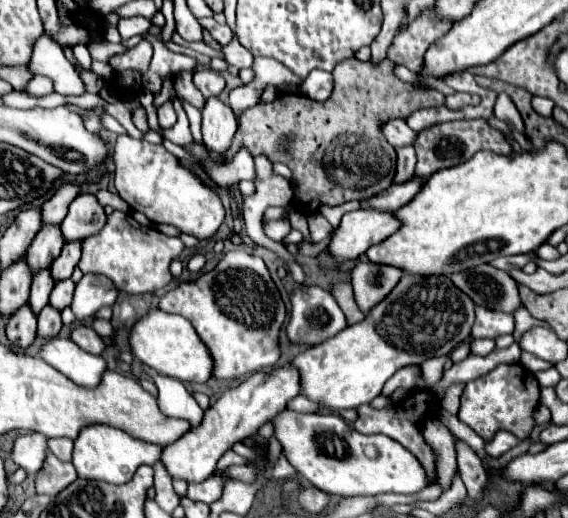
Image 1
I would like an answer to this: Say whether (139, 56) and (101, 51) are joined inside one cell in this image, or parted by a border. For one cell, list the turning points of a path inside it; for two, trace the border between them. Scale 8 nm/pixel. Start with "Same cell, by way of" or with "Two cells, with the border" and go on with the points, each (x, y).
Two cells, with the border (110, 63), (110, 59), (112, 57), (124, 54), (129, 49)

